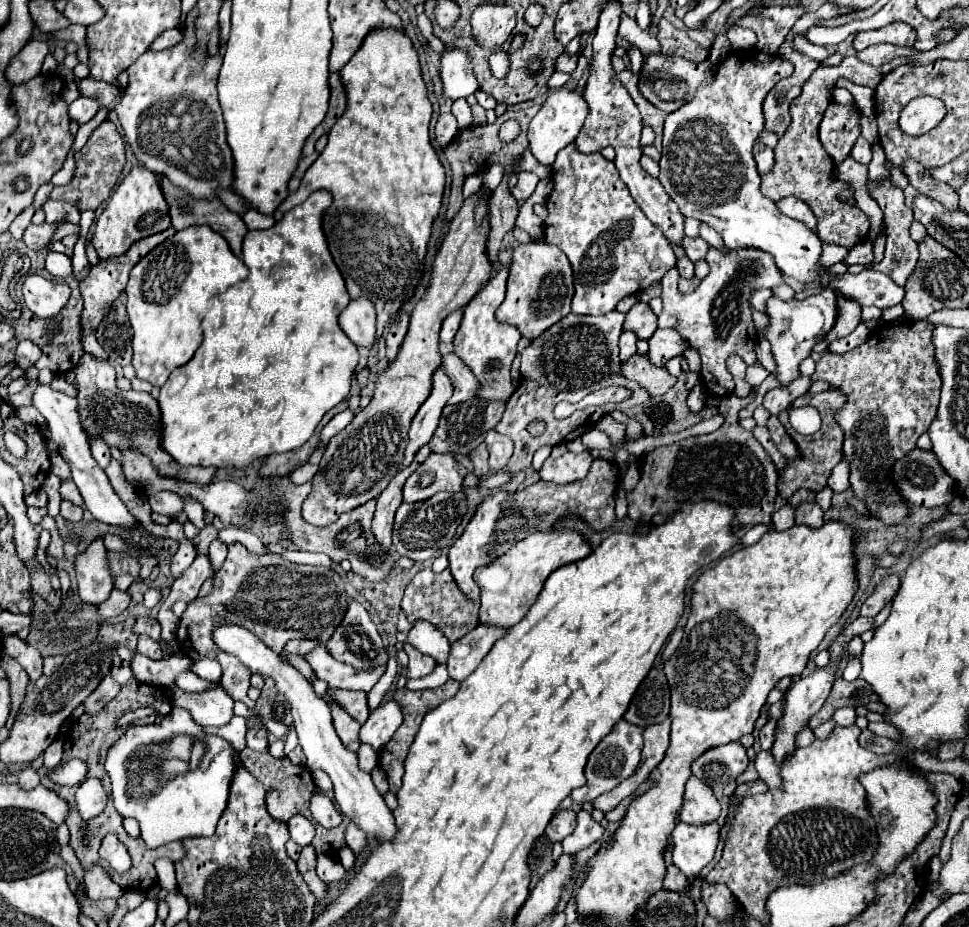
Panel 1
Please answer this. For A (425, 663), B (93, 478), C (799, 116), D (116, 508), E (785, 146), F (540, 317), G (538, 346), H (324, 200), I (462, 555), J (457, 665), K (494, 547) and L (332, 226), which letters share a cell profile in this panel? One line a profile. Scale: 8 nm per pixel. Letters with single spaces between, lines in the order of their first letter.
A
B D
C E
F
G
H
I K
J
L

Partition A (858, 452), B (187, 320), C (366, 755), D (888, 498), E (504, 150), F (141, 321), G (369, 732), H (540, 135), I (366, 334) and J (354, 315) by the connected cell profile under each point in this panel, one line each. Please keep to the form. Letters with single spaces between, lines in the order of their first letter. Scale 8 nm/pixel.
A D
B F
C
E
G
H
I J

